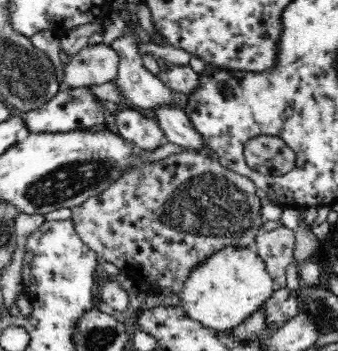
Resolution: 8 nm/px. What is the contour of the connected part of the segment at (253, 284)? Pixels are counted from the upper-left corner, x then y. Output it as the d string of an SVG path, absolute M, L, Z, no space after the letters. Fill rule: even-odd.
M228 246L191 271L183 291L179 293L179 304L191 320L201 326L217 332L232 333L265 305L275 287L265 262L257 256L253 247Z

